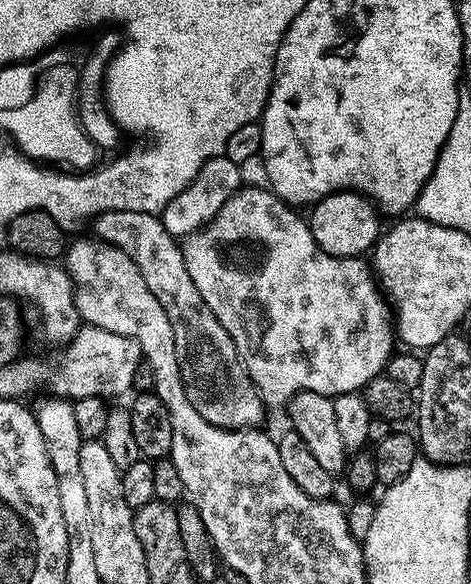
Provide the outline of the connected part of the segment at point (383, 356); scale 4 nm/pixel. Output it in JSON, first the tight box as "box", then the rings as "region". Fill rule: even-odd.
{"box":[204,184,396,402],"region":[[[246,184],[235,191],[231,198],[223,204],[222,210],[205,227],[204,233],[206,232],[207,243],[222,242],[222,250],[234,250],[234,254],[246,254],[246,258],[250,258],[250,262],[258,262],[258,282],[254,282],[254,302],[250,302],[250,306],[258,306],[258,310],[266,310],[270,320],[270,330],[262,330],[262,334],[258,334],[258,342],[262,341],[262,344],[266,346],[266,350],[270,350],[270,398],[284,398],[289,402],[300,390],[327,396],[352,394],[361,391],[373,378],[379,377],[385,371],[387,362],[392,357],[396,334],[392,329],[391,315],[390,318],[386,315],[385,304],[377,302],[374,299],[373,292],[366,287],[370,282],[371,267],[369,265],[366,267],[362,260],[358,258],[334,258],[328,252],[321,250],[314,243],[314,237],[309,225],[303,219],[301,222],[293,213],[297,214],[273,190],[269,188],[261,190],[258,186]]]}

